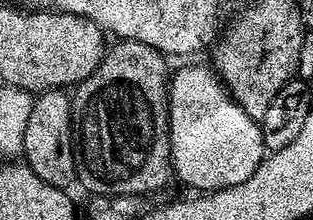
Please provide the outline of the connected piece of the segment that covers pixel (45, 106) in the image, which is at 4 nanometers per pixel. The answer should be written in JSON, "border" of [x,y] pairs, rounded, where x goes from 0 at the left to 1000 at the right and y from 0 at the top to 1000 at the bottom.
{"border":[[[204,409],[137,414],[105,459],[96,545],[83,545],[73,732],[147,836],[227,850],[243,805],[243,686],[230,564],[230,450]]]}

